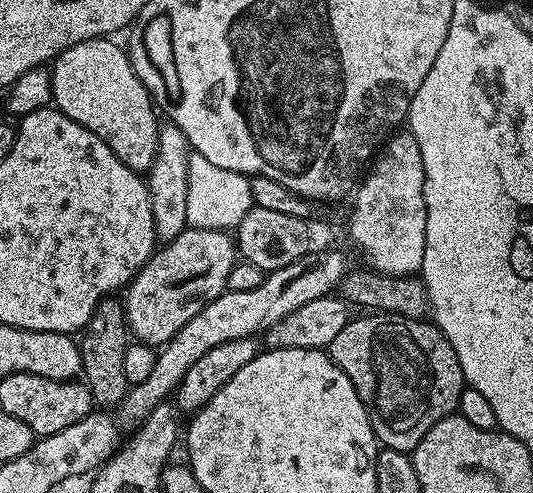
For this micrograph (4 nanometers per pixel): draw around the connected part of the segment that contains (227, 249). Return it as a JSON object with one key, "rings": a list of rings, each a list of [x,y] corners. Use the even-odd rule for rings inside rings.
{"rings":[[[187,227],[177,238],[166,241],[158,250],[151,253],[151,259],[143,265],[125,289],[125,319],[130,335],[136,341],[152,346],[168,344],[213,298],[217,298],[227,287],[229,270],[237,262],[237,244],[232,233],[227,230],[201,230]]]}

